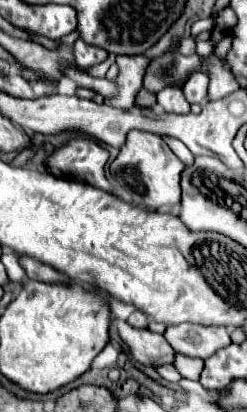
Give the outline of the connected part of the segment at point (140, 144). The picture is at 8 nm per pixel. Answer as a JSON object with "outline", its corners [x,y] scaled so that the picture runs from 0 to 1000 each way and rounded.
{"outline":[[[530,316],[530,325],[514,325],[514,345],[490,354],[474,388],[441,398],[441,422],[457,427],[457,437],[530,471],[538,495],[595,510],[700,505],[733,490],[725,432],[741,413],[749,398],[692,369],[692,359],[652,330],[595,325],[571,316]]]}

